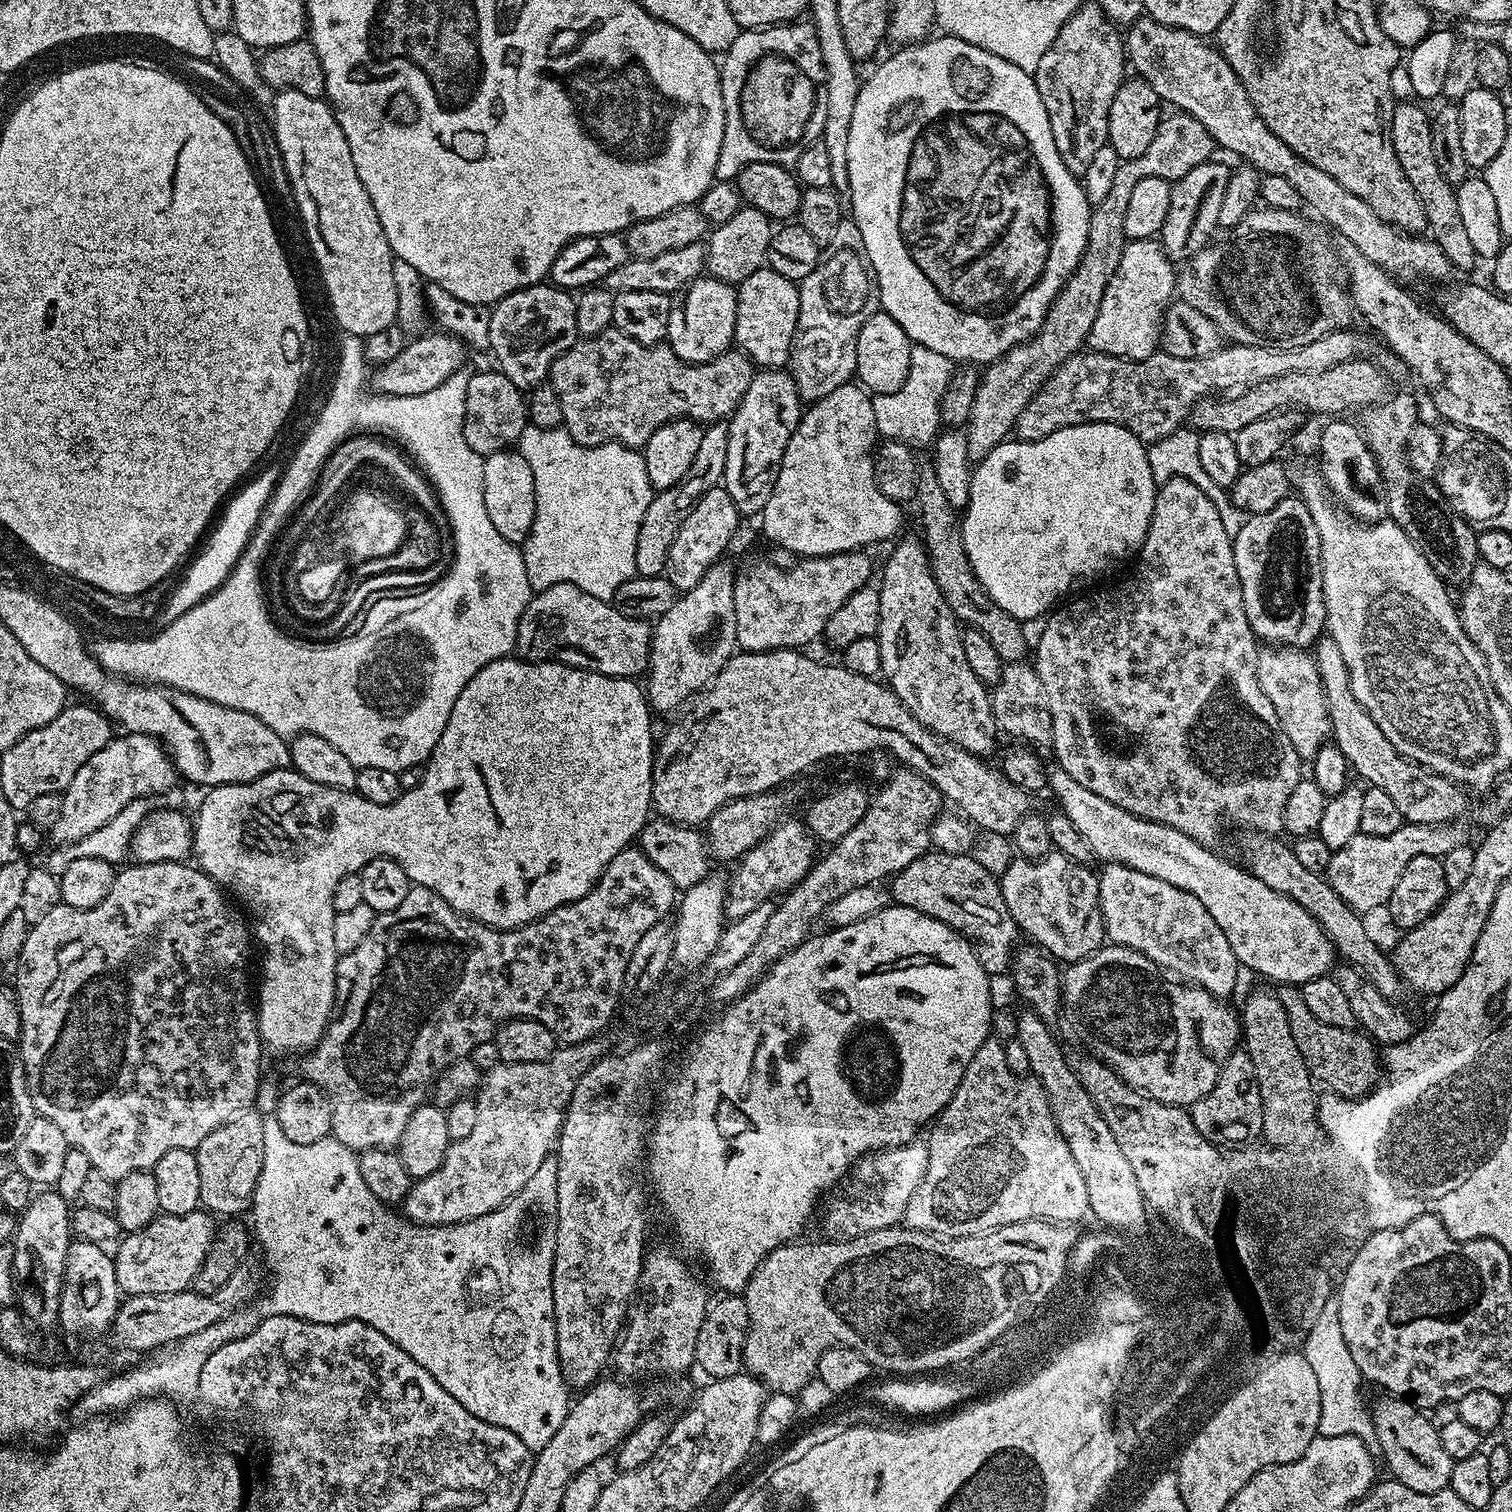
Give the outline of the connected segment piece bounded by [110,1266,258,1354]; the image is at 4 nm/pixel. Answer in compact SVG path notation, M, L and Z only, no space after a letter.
M241 1266L234 1270L234 1274L230 1274L230 1278L226 1282L226 1286L222 1286L222 1290L218 1290L214 1294L210 1294L209 1296L202 1296L199 1292L195 1290L185 1290L182 1292L175 1292L174 1294L142 1294L141 1296L128 1296L127 1299L121 1303L120 1309L116 1311L116 1317L112 1319L112 1326L110 1329L110 1337L112 1336L112 1340L117 1344L120 1348L125 1348L128 1352L144 1352L140 1354L148 1354L153 1350L161 1348L164 1344L170 1344L174 1340L181 1340L182 1338L190 1338L194 1334L198 1334L198 1330L206 1330L206 1326L214 1326L214 1322L218 1322L222 1318L226 1318L230 1315L230 1313L235 1312L247 1305L249 1301L253 1299L257 1295L258 1289L256 1289L256 1276L251 1272L247 1266Z

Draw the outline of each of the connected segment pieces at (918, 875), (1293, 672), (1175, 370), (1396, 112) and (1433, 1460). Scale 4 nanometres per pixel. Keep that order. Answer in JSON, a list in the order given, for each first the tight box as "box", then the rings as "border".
[{"box":[890,852,1018,978],"border":[[[925,852],[891,877],[890,896],[899,907],[918,910],[967,938],[978,962],[982,962],[982,970],[986,970],[989,977],[997,978],[1009,971],[1012,953],[1018,944],[1018,929],[1010,910],[1006,910],[999,879],[972,854]]]},{"box":[1256,646,1332,762],"border":[[[1268,646],[1265,649],[1265,652],[1263,649],[1256,658],[1258,682],[1262,682],[1262,690],[1266,690],[1266,698],[1274,702],[1278,722],[1282,722],[1282,730],[1286,730],[1286,738],[1290,738],[1301,761],[1310,762],[1329,739],[1332,731],[1318,666],[1309,653],[1307,656],[1304,650],[1296,646]]]},{"box":[1014,331,1361,446],"border":[[[1352,331],[1327,332],[1318,342],[1310,342],[1310,346],[1298,346],[1294,350],[1229,343],[1201,360],[1174,358],[1162,350],[1157,350],[1145,360],[1123,360],[1120,356],[1106,356],[1102,352],[1081,350],[1066,358],[1064,365],[1040,387],[1038,394],[1030,398],[1026,410],[1022,410],[1018,418],[1014,436],[1017,440],[1041,440],[1066,426],[1117,424],[1130,430],[1130,434],[1134,434],[1149,446],[1179,430],[1191,417],[1197,400],[1203,400],[1213,394],[1235,394],[1245,388],[1253,388],[1258,382],[1266,382],[1266,378],[1278,378],[1278,374],[1321,372],[1330,370],[1330,366],[1338,366],[1338,362],[1357,359],[1361,355],[1360,336]]]},{"box":[1392,103,1478,269],"border":[[[1397,103],[1392,109],[1392,145],[1394,154],[1398,154],[1398,162],[1402,165],[1402,174],[1410,178],[1410,186],[1414,186],[1414,194],[1422,202],[1422,210],[1426,214],[1427,231],[1430,239],[1437,244],[1450,258],[1453,269],[1472,268],[1478,264],[1478,257],[1458,211],[1458,198],[1453,185],[1442,178],[1442,170],[1438,170],[1438,161],[1434,159],[1434,134],[1432,133],[1432,116],[1419,103]]]},{"box":[1371,1398,1453,1494],"border":[[[1384,1398],[1371,1409],[1372,1425],[1376,1431],[1378,1452],[1384,1455],[1384,1464],[1388,1467],[1387,1475],[1391,1479],[1402,1482],[1410,1490],[1418,1494],[1434,1494],[1438,1490],[1449,1487],[1453,1460],[1446,1450],[1442,1450],[1442,1442],[1437,1425],[1427,1420],[1425,1413],[1417,1409],[1409,1400]]]}]

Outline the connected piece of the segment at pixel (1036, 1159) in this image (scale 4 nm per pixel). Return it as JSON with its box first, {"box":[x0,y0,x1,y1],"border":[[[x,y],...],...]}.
{"box":[903,1038,1089,1238],"border":[[[989,1038],[978,1046],[970,1066],[966,1066],[966,1074],[962,1074],[962,1082],[958,1082],[954,1098],[940,1111],[928,1134],[926,1174],[906,1206],[903,1223],[907,1227],[951,1238],[978,1235],[1027,1220],[1067,1224],[1089,1215],[1086,1178],[1082,1178],[1082,1170],[1058,1130],[1046,1090],[1035,1076],[1016,1075],[1006,1062],[1000,1040]]]}

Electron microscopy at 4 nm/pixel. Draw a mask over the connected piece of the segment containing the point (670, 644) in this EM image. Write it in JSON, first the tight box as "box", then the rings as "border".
{"box":[646,558,737,713],"border":[[[728,558],[714,562],[710,570],[702,574],[702,582],[683,593],[676,604],[655,621],[646,673],[646,695],[653,713],[672,712],[684,703],[687,705],[711,684],[718,670],[722,670],[737,651],[734,618],[737,571],[737,565],[732,565]]]}

